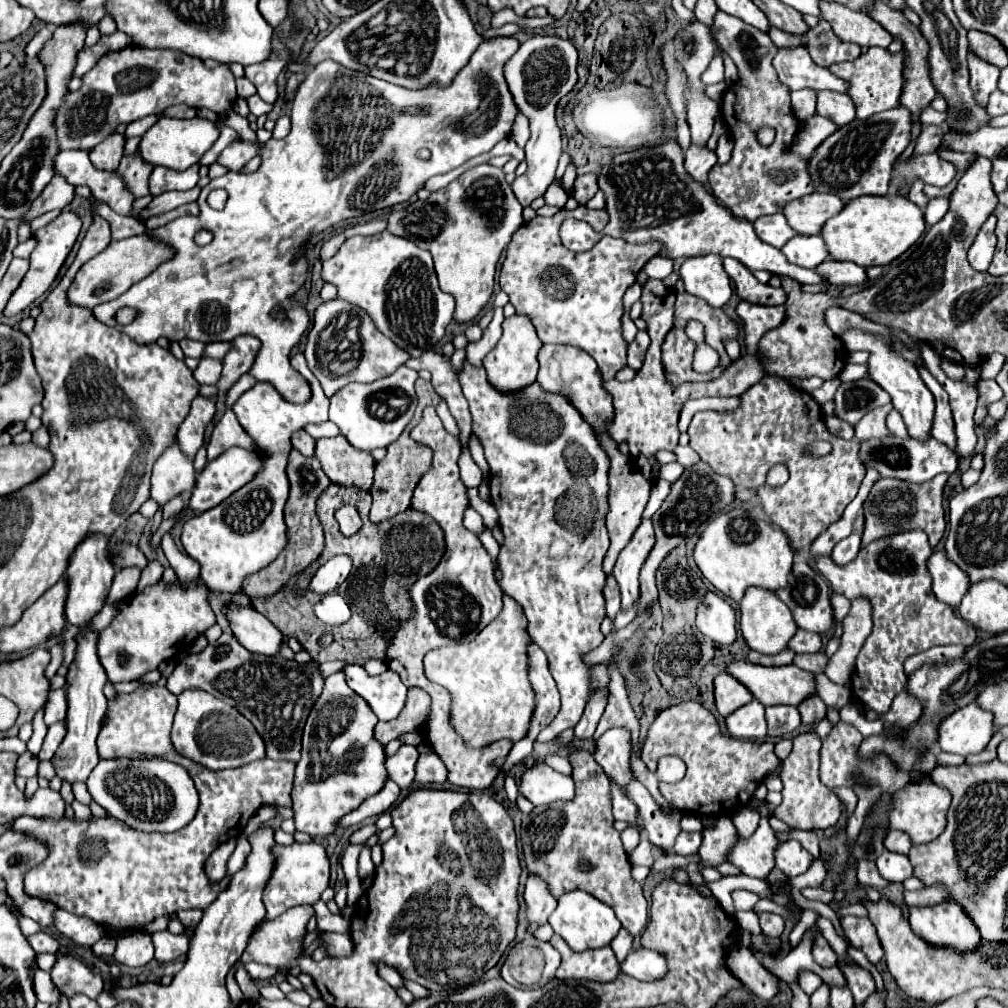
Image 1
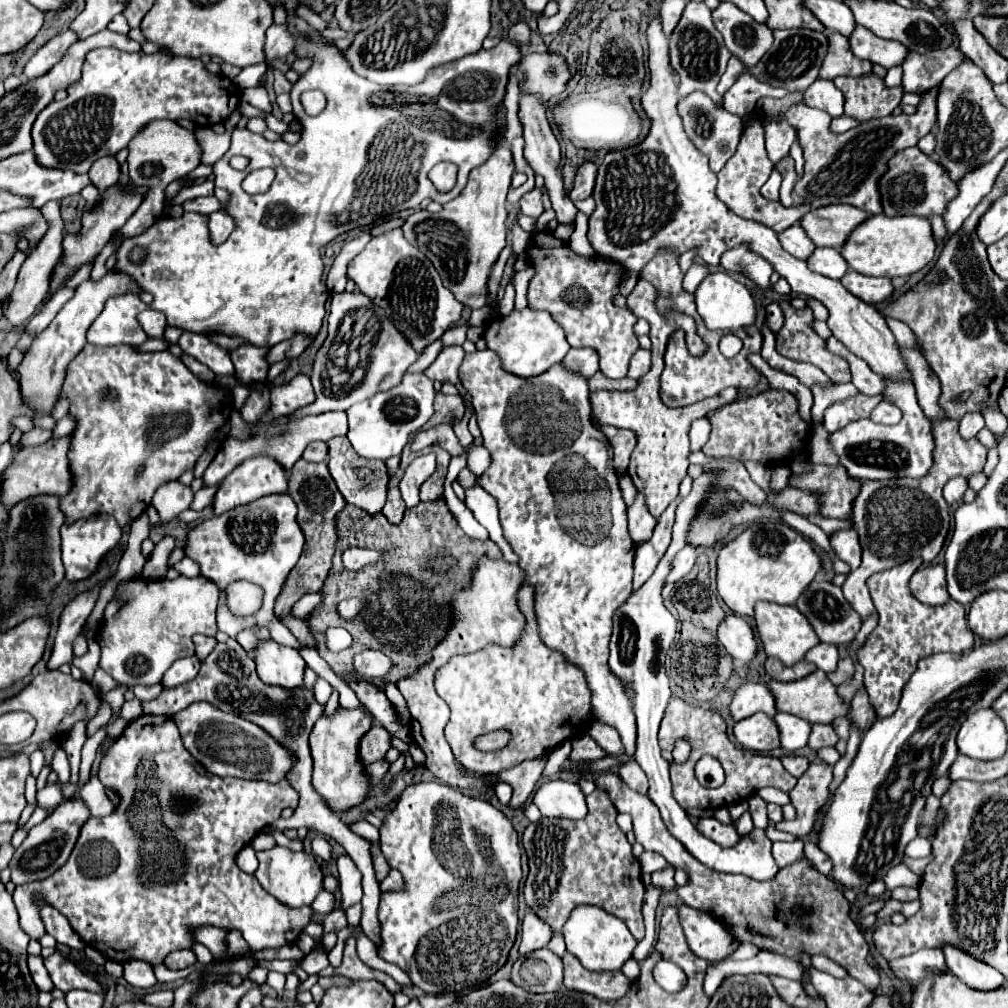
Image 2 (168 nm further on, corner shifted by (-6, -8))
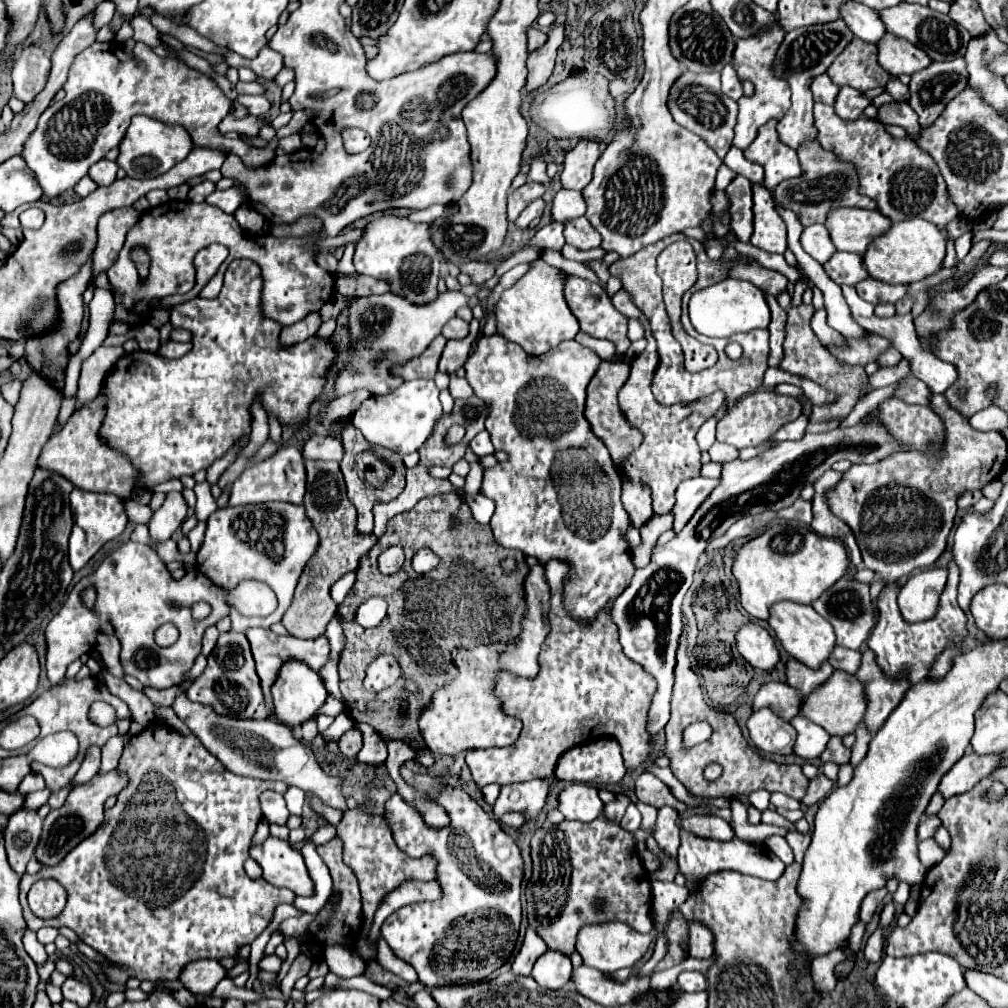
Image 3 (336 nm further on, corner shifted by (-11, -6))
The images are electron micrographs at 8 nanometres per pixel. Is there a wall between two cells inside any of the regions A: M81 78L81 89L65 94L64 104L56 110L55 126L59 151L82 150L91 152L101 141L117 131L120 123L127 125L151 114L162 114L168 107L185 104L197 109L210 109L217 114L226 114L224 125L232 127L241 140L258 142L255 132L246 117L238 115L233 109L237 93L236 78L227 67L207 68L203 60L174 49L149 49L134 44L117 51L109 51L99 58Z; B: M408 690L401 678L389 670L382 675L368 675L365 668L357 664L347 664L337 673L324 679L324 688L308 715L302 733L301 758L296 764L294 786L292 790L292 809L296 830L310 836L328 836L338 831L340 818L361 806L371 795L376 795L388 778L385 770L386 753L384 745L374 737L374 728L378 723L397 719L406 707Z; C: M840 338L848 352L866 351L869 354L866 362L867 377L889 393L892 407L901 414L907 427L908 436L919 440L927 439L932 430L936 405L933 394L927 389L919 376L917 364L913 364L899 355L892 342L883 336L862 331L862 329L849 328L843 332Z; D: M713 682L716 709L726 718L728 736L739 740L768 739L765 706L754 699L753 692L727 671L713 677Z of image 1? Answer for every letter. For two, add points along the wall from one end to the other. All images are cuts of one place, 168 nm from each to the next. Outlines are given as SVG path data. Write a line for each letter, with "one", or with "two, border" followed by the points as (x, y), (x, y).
A: one
B: two, border (339, 670), (344, 674), (348, 686), (365, 702), (378, 719)
C: one
D: two, border (753, 697), (740, 706), (726, 718)

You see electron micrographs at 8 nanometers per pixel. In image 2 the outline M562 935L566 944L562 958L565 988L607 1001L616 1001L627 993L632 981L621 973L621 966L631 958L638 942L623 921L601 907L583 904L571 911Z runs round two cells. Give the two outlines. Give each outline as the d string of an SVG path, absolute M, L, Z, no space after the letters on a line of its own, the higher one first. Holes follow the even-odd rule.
M589 904L580 905L571 911L569 919L562 927L562 935L566 951L575 955L581 965L590 971L621 970L621 966L631 958L638 944L623 921L601 907Z
M569 951L563 954L563 985L567 989L581 991L594 997L616 1001L630 989L632 981L621 970L590 971L581 965L579 959Z

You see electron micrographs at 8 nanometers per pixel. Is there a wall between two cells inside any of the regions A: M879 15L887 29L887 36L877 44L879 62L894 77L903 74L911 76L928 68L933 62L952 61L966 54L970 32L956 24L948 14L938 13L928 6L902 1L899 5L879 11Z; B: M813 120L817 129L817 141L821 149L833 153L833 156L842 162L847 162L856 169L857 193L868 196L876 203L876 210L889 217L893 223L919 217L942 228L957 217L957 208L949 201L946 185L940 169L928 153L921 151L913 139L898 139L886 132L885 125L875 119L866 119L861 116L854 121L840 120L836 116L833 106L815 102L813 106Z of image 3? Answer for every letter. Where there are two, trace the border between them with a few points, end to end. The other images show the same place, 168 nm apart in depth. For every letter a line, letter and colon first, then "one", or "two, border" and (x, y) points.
A: two, border (887, 33), (891, 32), (909, 40), (921, 48), (933, 61)
B: one

